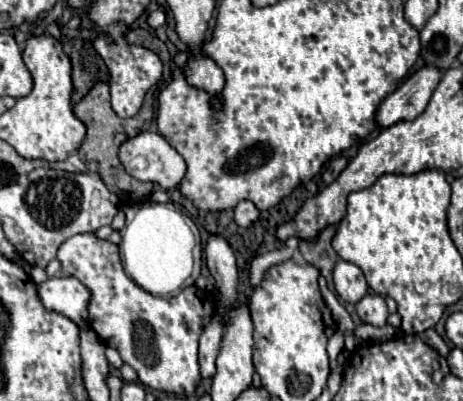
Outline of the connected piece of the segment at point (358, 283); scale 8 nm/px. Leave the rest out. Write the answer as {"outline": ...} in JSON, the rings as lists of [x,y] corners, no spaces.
{"outline":[[[348,261],[336,263],[334,285],[336,285],[336,293],[346,303],[358,303],[368,293],[368,283],[364,279],[364,273]]]}

